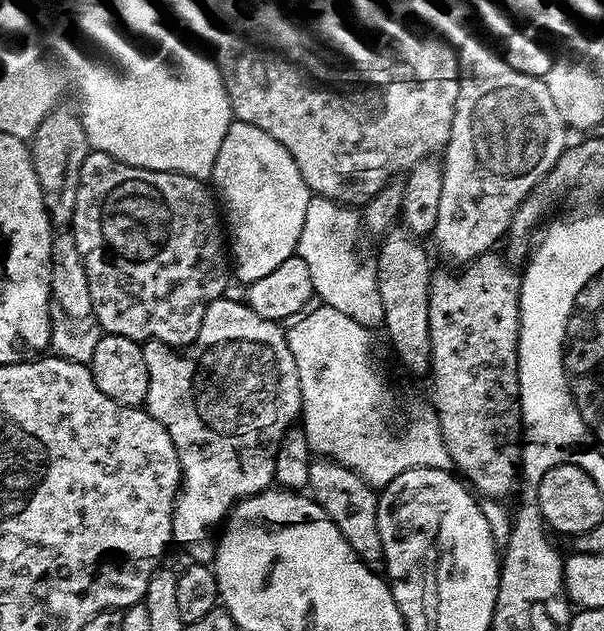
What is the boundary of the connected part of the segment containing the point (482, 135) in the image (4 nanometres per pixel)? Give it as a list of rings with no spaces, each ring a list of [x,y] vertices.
[[[465,39],[458,48],[458,63],[458,98],[452,115],[448,145],[442,153],[442,199],[438,201],[434,239],[446,259],[453,260],[456,263],[453,265],[463,266],[482,253],[493,251],[497,247],[496,243],[505,239],[520,203],[532,193],[564,153],[566,125],[543,79],[530,74],[518,74],[518,70],[504,61],[503,55],[497,49],[495,52],[486,41]]]

